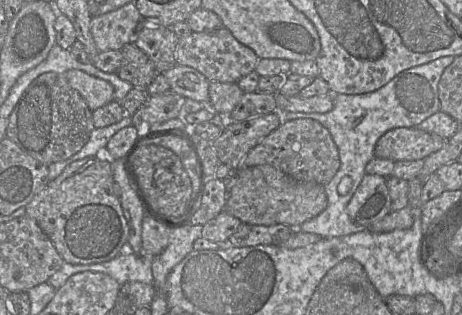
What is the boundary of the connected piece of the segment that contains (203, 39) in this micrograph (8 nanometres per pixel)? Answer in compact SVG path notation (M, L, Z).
M222 26L210 31L192 31L189 35L178 38L175 59L178 65L196 69L209 82L237 83L239 79L254 71L259 57Z

